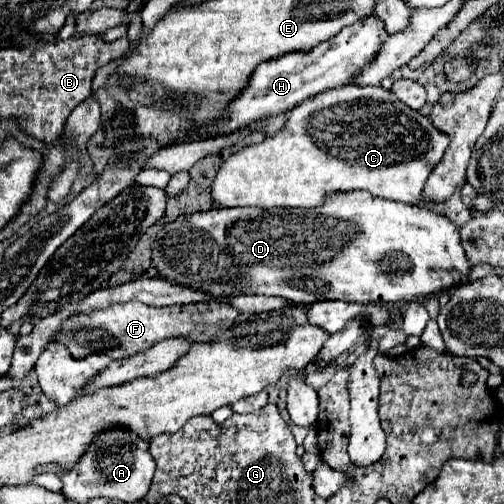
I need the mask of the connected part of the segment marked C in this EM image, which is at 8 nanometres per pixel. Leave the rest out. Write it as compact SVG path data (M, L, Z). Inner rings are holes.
M344 85L340 89L322 91L316 99L306 99L292 109L288 125L282 133L266 137L258 145L244 147L232 153L220 167L212 199L216 207L320 207L332 193L346 193L354 189L370 191L378 197L418 203L428 175L440 163L446 147L450 145L448 135L440 133L430 117L426 119L420 111L410 109L396 99L392 91L384 87L356 87Z

